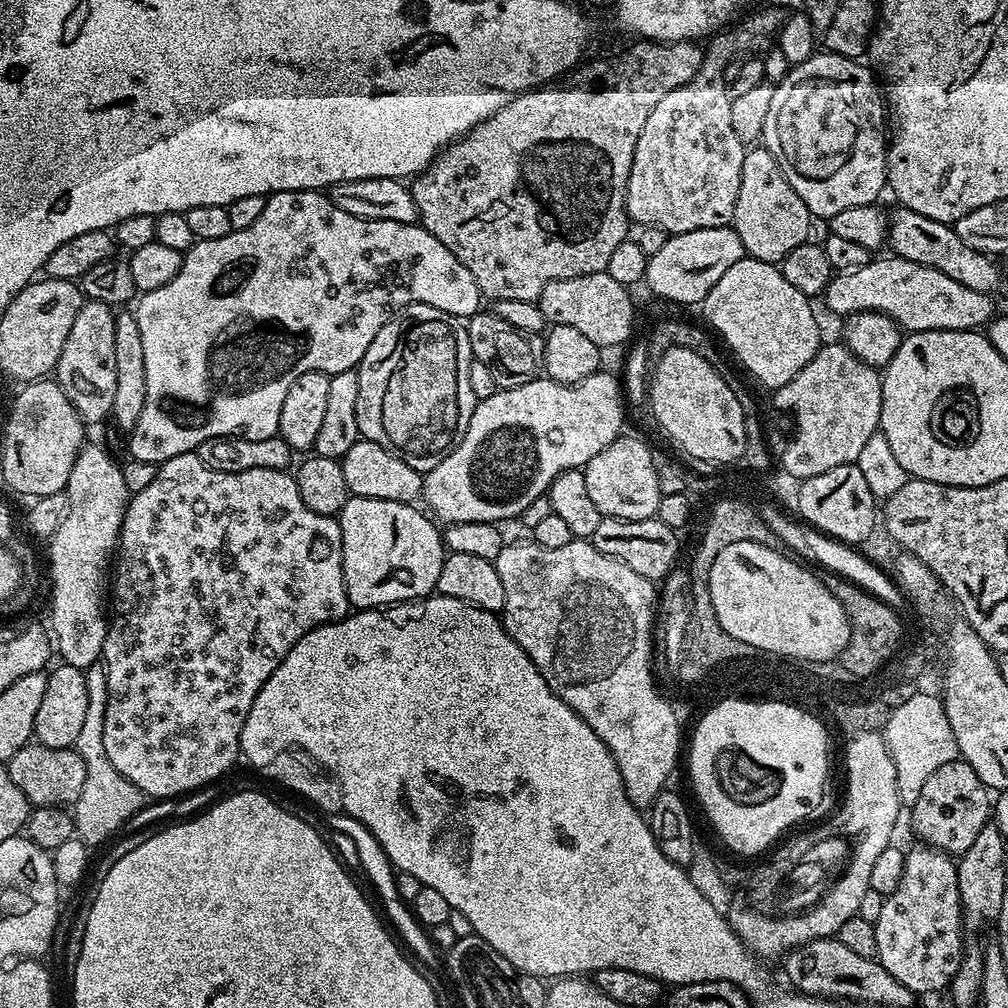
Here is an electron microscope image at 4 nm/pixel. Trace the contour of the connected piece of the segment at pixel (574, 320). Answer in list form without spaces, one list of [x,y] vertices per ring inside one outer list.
[[[608,271],[582,274],[578,278],[562,278],[550,282],[542,290],[538,303],[549,325],[574,326],[574,330],[581,332],[585,338],[590,338],[590,342],[594,342],[602,350],[608,350],[619,344],[627,345],[633,339],[636,308],[632,305],[632,296],[628,292],[631,291],[626,285],[614,282]]]

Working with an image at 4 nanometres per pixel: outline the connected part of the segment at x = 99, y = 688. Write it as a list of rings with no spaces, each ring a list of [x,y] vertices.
[[[103,659],[96,660],[89,668],[84,669],[86,678],[86,719],[74,745],[84,762],[86,762],[86,782],[82,786],[82,794],[78,794],[74,805],[76,836],[85,845],[100,844],[107,836],[123,829],[136,812],[146,804],[143,792],[134,786],[106,758],[106,746],[102,743],[102,726],[106,726],[106,698],[108,697],[108,675],[104,669]]]

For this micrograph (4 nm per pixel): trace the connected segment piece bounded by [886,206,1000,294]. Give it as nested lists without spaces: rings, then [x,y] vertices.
[[[896,206],[892,216],[890,212],[886,220],[886,244],[891,255],[930,266],[934,270],[942,270],[946,278],[954,278],[954,282],[962,282],[962,286],[970,286],[970,290],[996,294],[1000,288],[1000,268],[992,261],[995,259],[987,252],[970,250],[970,246],[958,238],[955,227],[951,224],[934,222],[934,218],[926,218],[914,210]]]

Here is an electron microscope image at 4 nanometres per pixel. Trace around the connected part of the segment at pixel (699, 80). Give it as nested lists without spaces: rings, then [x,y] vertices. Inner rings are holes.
[[[760,8],[757,12],[751,12],[752,11],[749,11],[747,15],[743,17],[743,20],[745,19],[744,24],[737,23],[735,26],[729,26],[715,33],[715,35],[707,41],[706,47],[704,48],[702,64],[698,66],[698,72],[694,74],[694,78],[690,78],[690,82],[686,82],[682,86],[670,90],[670,94],[665,94],[664,97],[659,100],[658,106],[654,106],[654,110],[650,110],[650,118],[646,118],[646,126],[642,126],[642,134],[638,134],[638,146],[634,146],[634,162],[630,162],[630,178],[626,182],[626,210],[628,211],[628,219],[633,225],[657,228],[658,230],[668,233],[669,236],[686,234],[690,230],[727,228],[731,225],[732,219],[734,218],[734,206],[738,202],[738,186],[742,182],[742,162],[744,161],[746,144],[745,141],[738,138],[738,134],[734,134],[734,126],[730,119],[732,96],[730,95],[729,85],[722,81],[723,70],[728,64],[739,61],[749,54],[759,53],[756,52],[759,48],[761,48],[761,50],[767,49],[769,45],[773,43],[774,37],[779,33],[780,27],[784,25],[786,19],[786,12],[783,12],[780,8]]]

